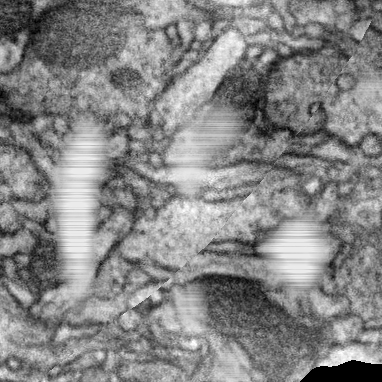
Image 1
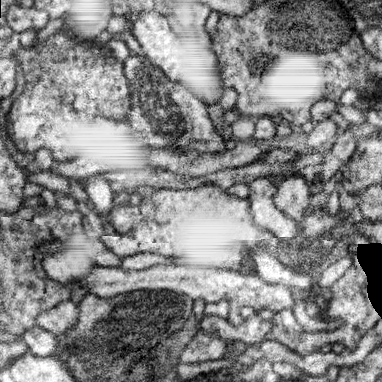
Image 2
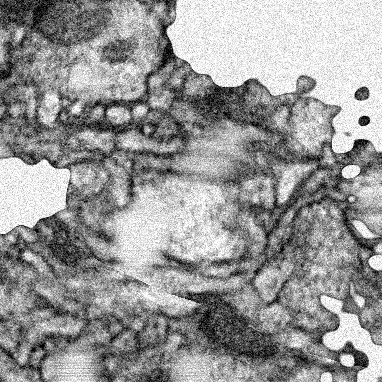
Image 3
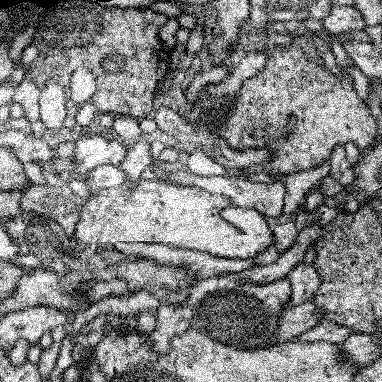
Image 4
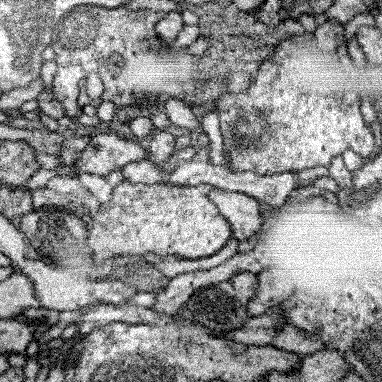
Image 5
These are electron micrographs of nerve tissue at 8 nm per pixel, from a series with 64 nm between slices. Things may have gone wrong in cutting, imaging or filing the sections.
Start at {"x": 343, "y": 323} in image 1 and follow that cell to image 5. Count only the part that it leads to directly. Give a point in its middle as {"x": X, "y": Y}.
{"x": 294, "y": 341}

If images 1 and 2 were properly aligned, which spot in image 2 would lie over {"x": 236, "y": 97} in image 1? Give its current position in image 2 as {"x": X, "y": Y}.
{"x": 149, "y": 85}

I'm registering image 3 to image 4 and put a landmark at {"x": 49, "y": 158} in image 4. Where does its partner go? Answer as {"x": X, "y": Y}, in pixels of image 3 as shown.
{"x": 43, "y": 151}

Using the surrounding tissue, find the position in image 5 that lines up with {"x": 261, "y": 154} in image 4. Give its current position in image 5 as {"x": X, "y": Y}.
{"x": 271, "y": 148}

